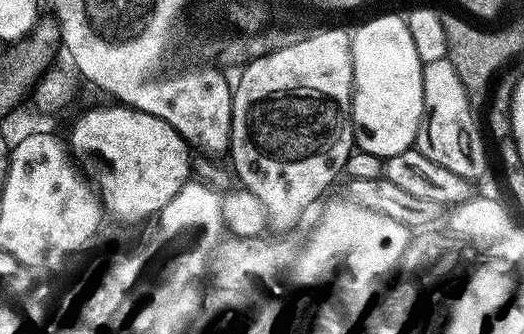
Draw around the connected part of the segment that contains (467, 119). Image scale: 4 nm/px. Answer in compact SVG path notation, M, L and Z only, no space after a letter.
M447 57L424 64L421 80L425 111L421 115L421 128L417 131L416 150L435 161L435 165L443 165L443 169L449 169L463 179L477 181L485 171L485 143L481 140L478 116L467 101L467 89L463 89L455 65Z

